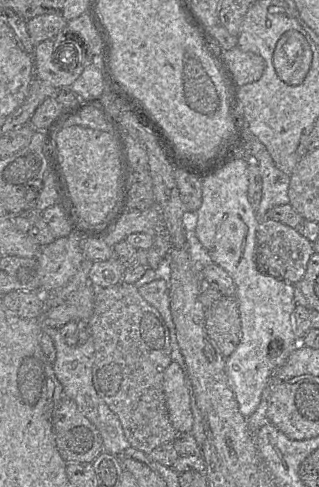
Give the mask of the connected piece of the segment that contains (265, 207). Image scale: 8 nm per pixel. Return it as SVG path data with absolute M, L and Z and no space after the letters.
M258 139L246 142L251 142L251 157L257 162L262 178L261 201L256 210L260 223L266 219L266 214L271 208L289 204L290 176L276 167L266 147Z

